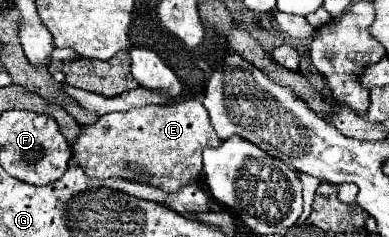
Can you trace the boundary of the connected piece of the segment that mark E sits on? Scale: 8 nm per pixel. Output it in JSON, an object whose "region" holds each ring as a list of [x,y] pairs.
{"region":[[[199,99],[177,101],[169,105],[147,105],[135,107],[129,111],[107,113],[99,117],[91,125],[81,125],[81,133],[75,143],[71,143],[73,157],[79,161],[79,167],[93,179],[109,179],[109,177],[123,177],[129,181],[147,183],[153,187],[163,189],[165,193],[177,193],[185,185],[193,185],[201,177],[201,151],[205,147],[219,147],[221,139],[213,133],[209,125],[209,115]]]}

